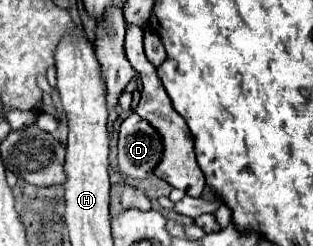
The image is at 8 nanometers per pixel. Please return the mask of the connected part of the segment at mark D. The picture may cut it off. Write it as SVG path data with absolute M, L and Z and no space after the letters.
M132 113L120 127L120 139L118 139L118 165L124 173L142 179L146 173L154 171L154 167L160 161L162 145L160 135L140 119L136 113Z

